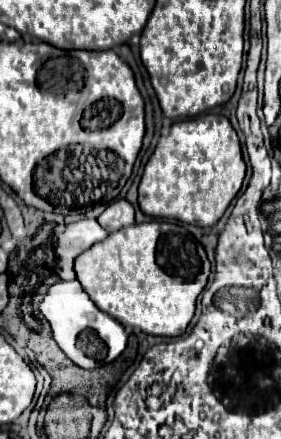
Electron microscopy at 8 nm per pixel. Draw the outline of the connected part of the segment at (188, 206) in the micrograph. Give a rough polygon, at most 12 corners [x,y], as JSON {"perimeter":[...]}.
{"perimeter":[[223,115],[173,123],[145,165],[145,215],[213,227],[245,179]]}

